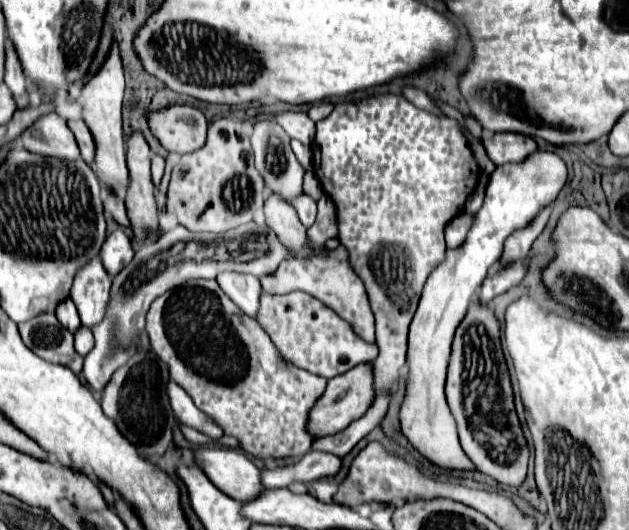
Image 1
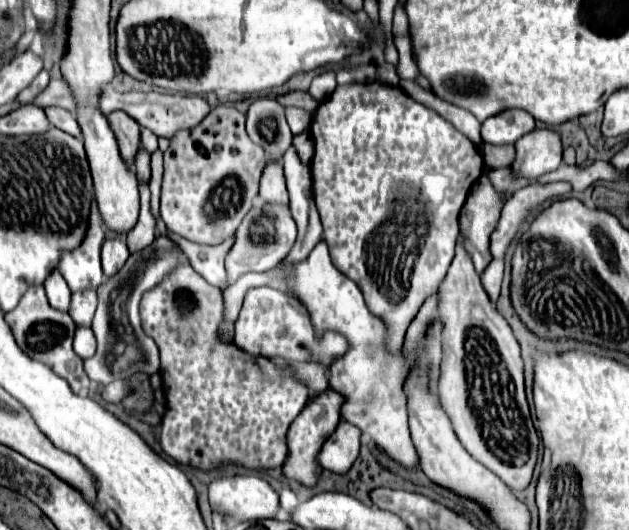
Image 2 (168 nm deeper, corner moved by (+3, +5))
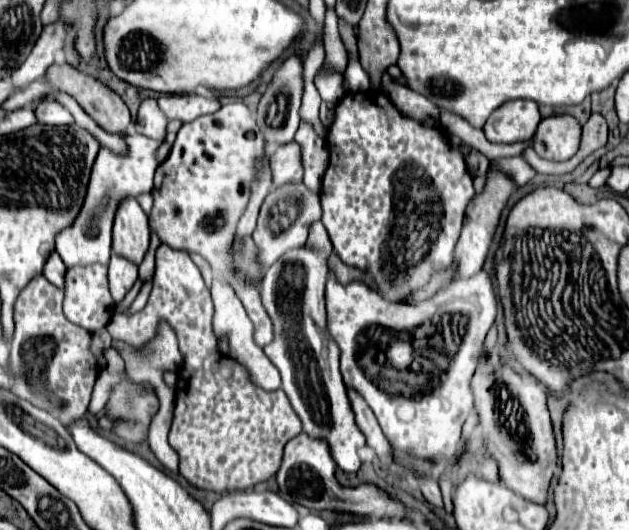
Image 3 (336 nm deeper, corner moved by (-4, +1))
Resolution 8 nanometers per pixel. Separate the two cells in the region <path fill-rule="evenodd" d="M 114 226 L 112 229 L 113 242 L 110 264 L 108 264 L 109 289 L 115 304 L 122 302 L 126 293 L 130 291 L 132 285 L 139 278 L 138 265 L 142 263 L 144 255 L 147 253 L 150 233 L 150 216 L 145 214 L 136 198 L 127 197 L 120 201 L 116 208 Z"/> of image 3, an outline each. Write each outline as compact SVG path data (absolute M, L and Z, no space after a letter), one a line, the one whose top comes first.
M127 197L116 208L112 229L113 253L134 264L142 263L147 253L150 233L150 216L145 214L136 198Z
M119 254L111 255L110 264L108 264L108 283L112 299L115 304L118 304L139 278L139 268L137 264L120 257Z

